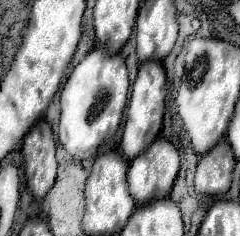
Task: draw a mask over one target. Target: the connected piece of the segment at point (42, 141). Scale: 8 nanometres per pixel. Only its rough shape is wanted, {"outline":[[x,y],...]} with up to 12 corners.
{"outline":[[43,118],[25,136],[27,188],[43,200],[57,174],[55,138]]}

